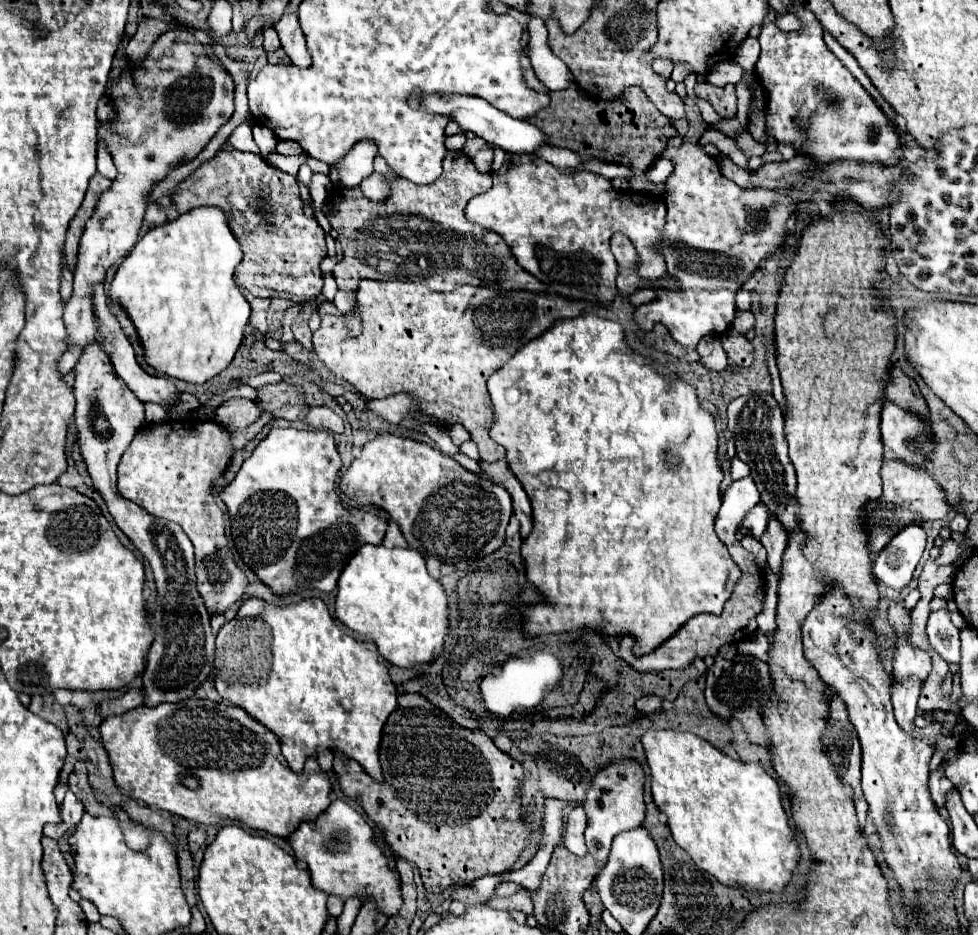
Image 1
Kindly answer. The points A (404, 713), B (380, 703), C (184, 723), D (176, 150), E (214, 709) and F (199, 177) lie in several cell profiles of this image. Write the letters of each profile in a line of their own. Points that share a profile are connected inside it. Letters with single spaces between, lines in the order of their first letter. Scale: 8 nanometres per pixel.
A
B
C E
D
F

